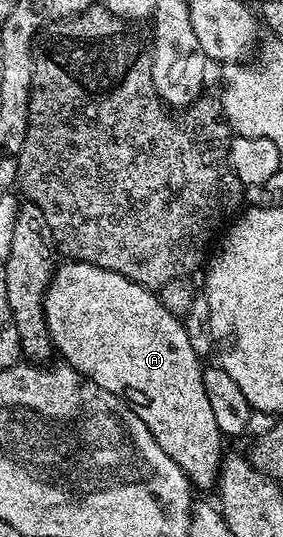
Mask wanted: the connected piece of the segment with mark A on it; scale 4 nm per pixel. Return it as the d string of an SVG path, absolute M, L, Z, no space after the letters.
M68 259L57 264L56 272L52 274L52 281L48 284L48 290L44 296L44 314L46 315L46 327L50 331L52 346L57 354L61 353L64 356L61 357L63 364L69 365L84 377L89 377L91 381L98 383L98 387L121 397L134 411L134 415L138 415L138 419L142 419L142 423L146 423L146 427L150 427L150 435L154 435L158 447L162 447L162 451L166 451L166 455L170 455L170 459L174 459L174 463L178 463L178 467L182 467L182 471L197 490L208 489L211 485L213 488L219 482L220 467L226 456L225 438L220 432L218 422L214 420L214 411L210 408L210 398L206 395L202 358L194 351L194 347L190 347L190 338L187 337L184 330L183 320L170 315L170 311L166 311L166 307L162 307L159 296L153 290L146 289L143 285L134 283L114 271L106 271L102 267L91 265L85 261Z

